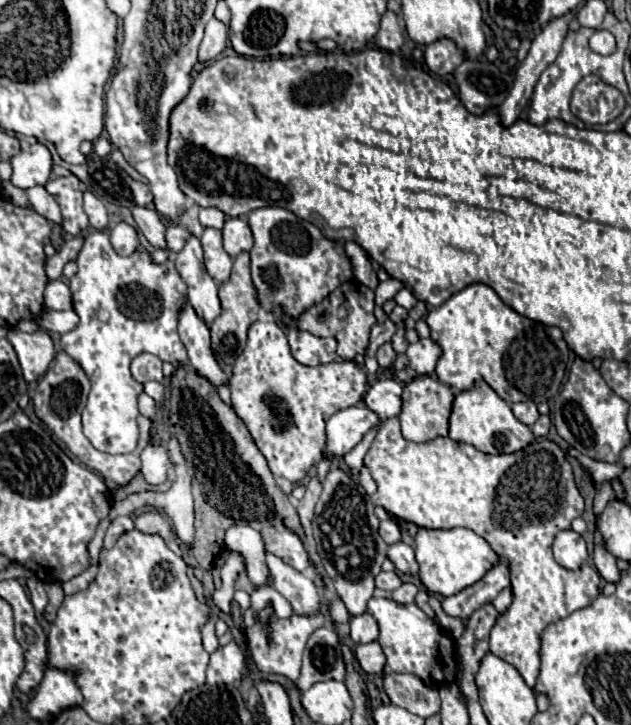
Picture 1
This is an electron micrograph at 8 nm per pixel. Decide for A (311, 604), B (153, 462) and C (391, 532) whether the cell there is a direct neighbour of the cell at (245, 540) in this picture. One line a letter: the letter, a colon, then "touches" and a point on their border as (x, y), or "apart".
A: touches (266, 564)
B: apart
C: apart

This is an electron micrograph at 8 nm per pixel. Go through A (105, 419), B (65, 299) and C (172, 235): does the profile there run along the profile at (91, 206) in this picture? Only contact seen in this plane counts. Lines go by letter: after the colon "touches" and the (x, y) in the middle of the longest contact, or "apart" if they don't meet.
A: touches (98, 229)
B: apart
C: apart

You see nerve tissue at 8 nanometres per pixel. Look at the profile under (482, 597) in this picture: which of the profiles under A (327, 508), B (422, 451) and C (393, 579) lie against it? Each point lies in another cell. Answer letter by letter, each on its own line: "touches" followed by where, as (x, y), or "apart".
A: apart
B: touches (508, 568)
C: apart

